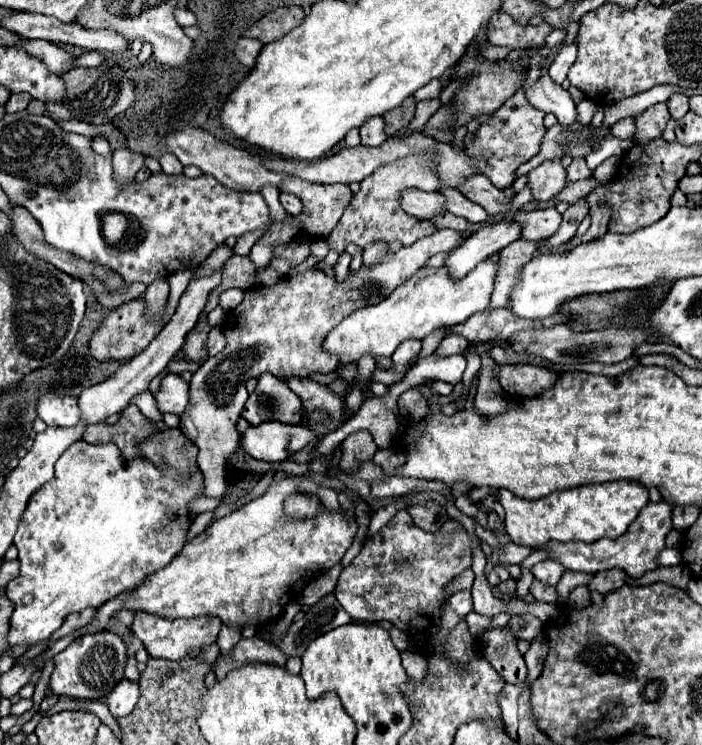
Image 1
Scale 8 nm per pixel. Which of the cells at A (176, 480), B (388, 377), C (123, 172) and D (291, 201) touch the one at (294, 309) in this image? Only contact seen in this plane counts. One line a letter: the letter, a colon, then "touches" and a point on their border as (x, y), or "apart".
A: touches (203, 480)
B: apart
C: apart
D: apart

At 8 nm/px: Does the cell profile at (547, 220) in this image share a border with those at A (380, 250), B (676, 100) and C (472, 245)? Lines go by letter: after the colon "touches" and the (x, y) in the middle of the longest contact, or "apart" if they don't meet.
A: apart
B: apart
C: touches (521, 223)

